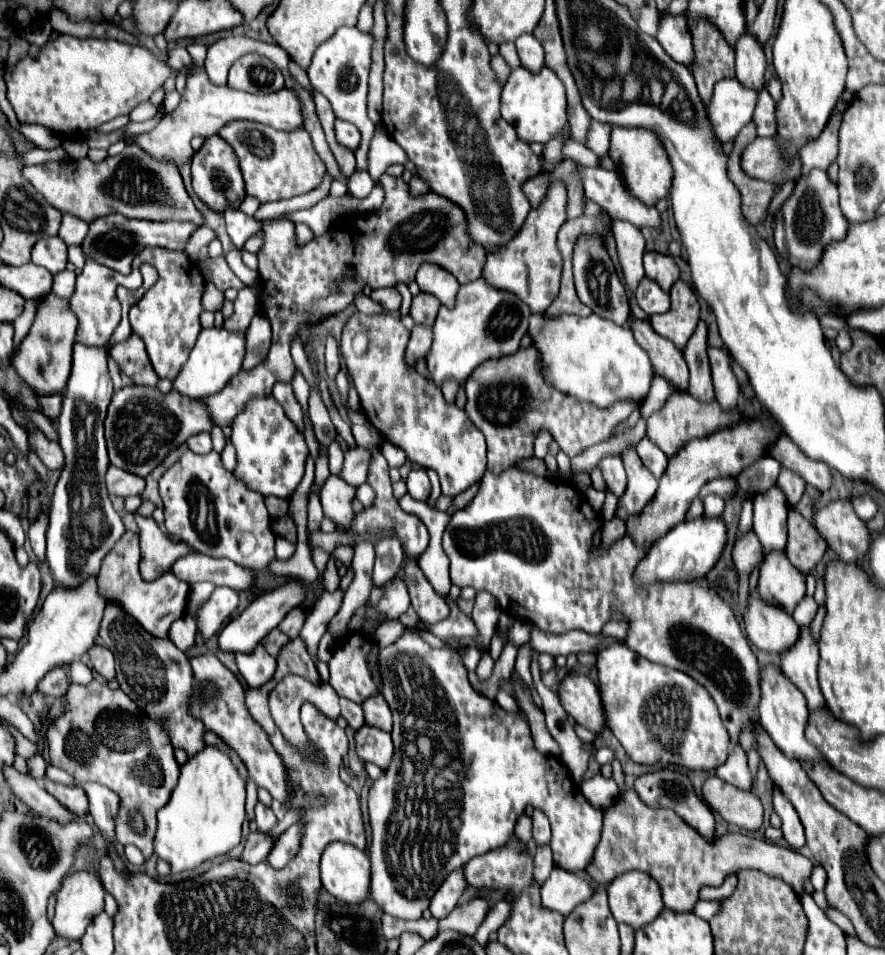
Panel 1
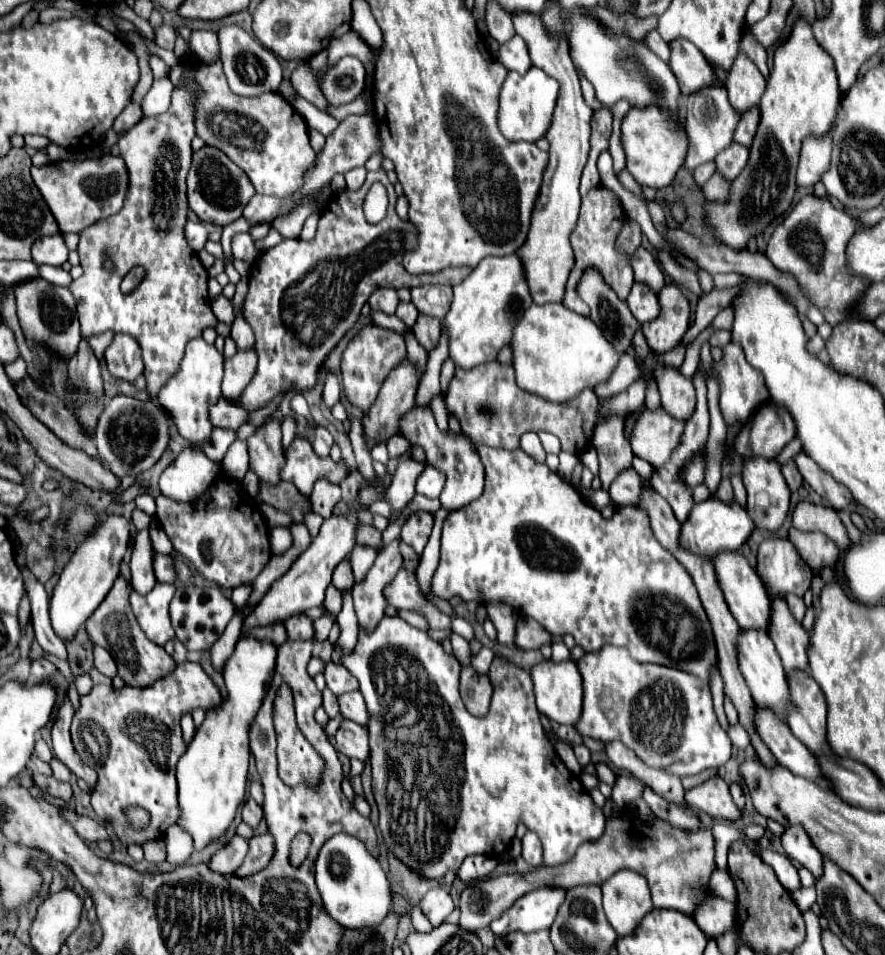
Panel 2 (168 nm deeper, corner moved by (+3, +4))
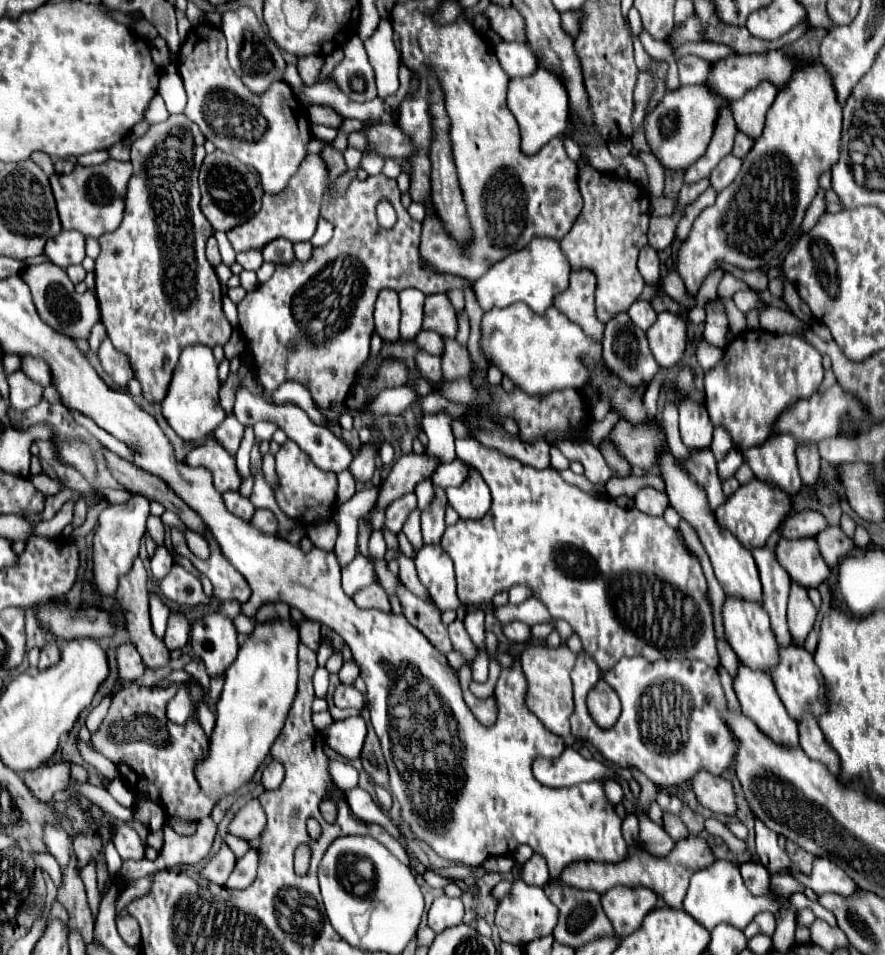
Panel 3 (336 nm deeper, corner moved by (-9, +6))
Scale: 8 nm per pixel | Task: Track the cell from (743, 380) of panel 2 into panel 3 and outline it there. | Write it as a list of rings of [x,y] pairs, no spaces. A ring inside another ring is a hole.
[[[760,328],[746,330],[738,336],[734,336],[726,344],[722,360],[704,374],[706,410],[710,414],[714,428],[722,426],[730,434],[734,448],[744,452],[746,448],[764,444],[774,432],[774,422],[778,420],[778,414],[782,414],[782,410],[786,410],[786,406],[792,406],[794,402],[798,402],[798,398],[810,398],[810,394],[818,392],[822,378],[824,378],[822,356],[804,338],[800,338],[796,334],[772,334],[772,332],[760,330]]]

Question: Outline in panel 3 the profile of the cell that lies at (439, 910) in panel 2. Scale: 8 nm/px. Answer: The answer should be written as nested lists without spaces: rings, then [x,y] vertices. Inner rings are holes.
[[[440,896],[434,900],[432,908],[428,910],[428,926],[440,934],[442,930],[456,926],[462,922],[464,916],[464,906],[460,898],[450,898],[450,896]]]

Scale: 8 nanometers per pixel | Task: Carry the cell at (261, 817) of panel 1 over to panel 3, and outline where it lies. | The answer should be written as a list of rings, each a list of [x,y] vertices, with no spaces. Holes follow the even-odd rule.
[[[254,798],[236,812],[234,820],[228,826],[228,834],[234,834],[248,842],[254,842],[262,834],[264,826],[266,826],[264,810],[262,810],[260,802]]]

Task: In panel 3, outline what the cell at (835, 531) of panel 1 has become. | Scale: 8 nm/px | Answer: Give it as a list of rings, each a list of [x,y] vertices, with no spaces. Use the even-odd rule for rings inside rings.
[[[814,510],[796,512],[796,514],[792,514],[790,518],[784,520],[782,538],[798,540],[798,538],[806,538],[806,536],[816,536],[826,526],[828,524],[826,524],[826,520],[824,520],[824,516],[820,512],[814,512]]]

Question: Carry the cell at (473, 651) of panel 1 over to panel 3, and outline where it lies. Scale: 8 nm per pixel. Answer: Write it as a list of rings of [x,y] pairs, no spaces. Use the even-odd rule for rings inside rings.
[[[400,584],[398,586],[398,600],[402,604],[402,610],[404,610],[404,616],[408,618],[408,622],[412,626],[416,626],[432,642],[432,646],[436,650],[440,650],[442,654],[448,654],[452,650],[448,630],[442,624],[441,612],[432,598],[428,596],[428,600],[420,600]]]

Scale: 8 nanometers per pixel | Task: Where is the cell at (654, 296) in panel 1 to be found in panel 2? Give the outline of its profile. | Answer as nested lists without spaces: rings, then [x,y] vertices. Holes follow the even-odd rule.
[[[636,284],[630,290],[630,296],[626,298],[628,308],[632,310],[634,318],[644,324],[648,320],[654,320],[660,312],[660,304],[658,304],[658,294],[650,292],[650,288],[646,288],[646,284]]]

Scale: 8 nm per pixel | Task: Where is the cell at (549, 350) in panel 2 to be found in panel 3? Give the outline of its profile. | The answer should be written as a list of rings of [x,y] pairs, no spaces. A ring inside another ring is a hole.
[[[512,304],[508,308],[492,308],[490,312],[482,314],[480,322],[482,338],[480,338],[480,350],[488,364],[494,364],[504,376],[508,376],[522,392],[530,396],[548,394],[552,390],[564,390],[564,388],[582,388],[588,384],[588,370],[580,362],[580,356],[588,354],[592,358],[602,358],[602,346],[588,338],[580,326],[570,322],[564,314],[560,314],[554,306],[550,306],[544,314],[534,314],[526,304]]]

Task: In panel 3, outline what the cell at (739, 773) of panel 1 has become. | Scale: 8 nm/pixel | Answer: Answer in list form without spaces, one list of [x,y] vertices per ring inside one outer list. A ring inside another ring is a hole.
[[[756,822],[756,848],[760,862],[772,872],[790,872],[792,870],[792,860],[788,858],[786,850],[778,846],[778,836],[768,830],[762,822]]]

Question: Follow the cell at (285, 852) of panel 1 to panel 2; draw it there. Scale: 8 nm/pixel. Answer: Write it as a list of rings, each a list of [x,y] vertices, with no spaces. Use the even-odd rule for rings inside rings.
[[[258,834],[250,840],[250,852],[244,860],[244,864],[236,870],[236,876],[250,876],[260,872],[270,864],[274,856],[274,838],[268,834]]]

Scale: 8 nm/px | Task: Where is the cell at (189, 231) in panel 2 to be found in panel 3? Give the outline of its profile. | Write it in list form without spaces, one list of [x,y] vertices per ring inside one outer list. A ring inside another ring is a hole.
[[[212,236],[206,244],[206,258],[210,260],[210,264],[216,268],[222,260],[220,260],[220,252],[218,252],[218,244],[216,244],[216,238]]]

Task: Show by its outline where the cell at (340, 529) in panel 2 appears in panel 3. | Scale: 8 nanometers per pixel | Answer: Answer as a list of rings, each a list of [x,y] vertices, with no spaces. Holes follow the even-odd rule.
[[[404,454],[390,470],[388,478],[380,484],[380,498],[376,506],[386,508],[396,498],[414,492],[416,484],[430,480],[438,468],[438,458],[428,458],[428,454]]]

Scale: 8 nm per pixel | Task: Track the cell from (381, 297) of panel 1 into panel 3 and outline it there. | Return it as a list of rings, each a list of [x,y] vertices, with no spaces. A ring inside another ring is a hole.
[[[382,290],[378,294],[376,310],[374,310],[376,334],[386,342],[396,342],[396,338],[398,338],[398,322],[400,322],[398,294],[394,290]]]

